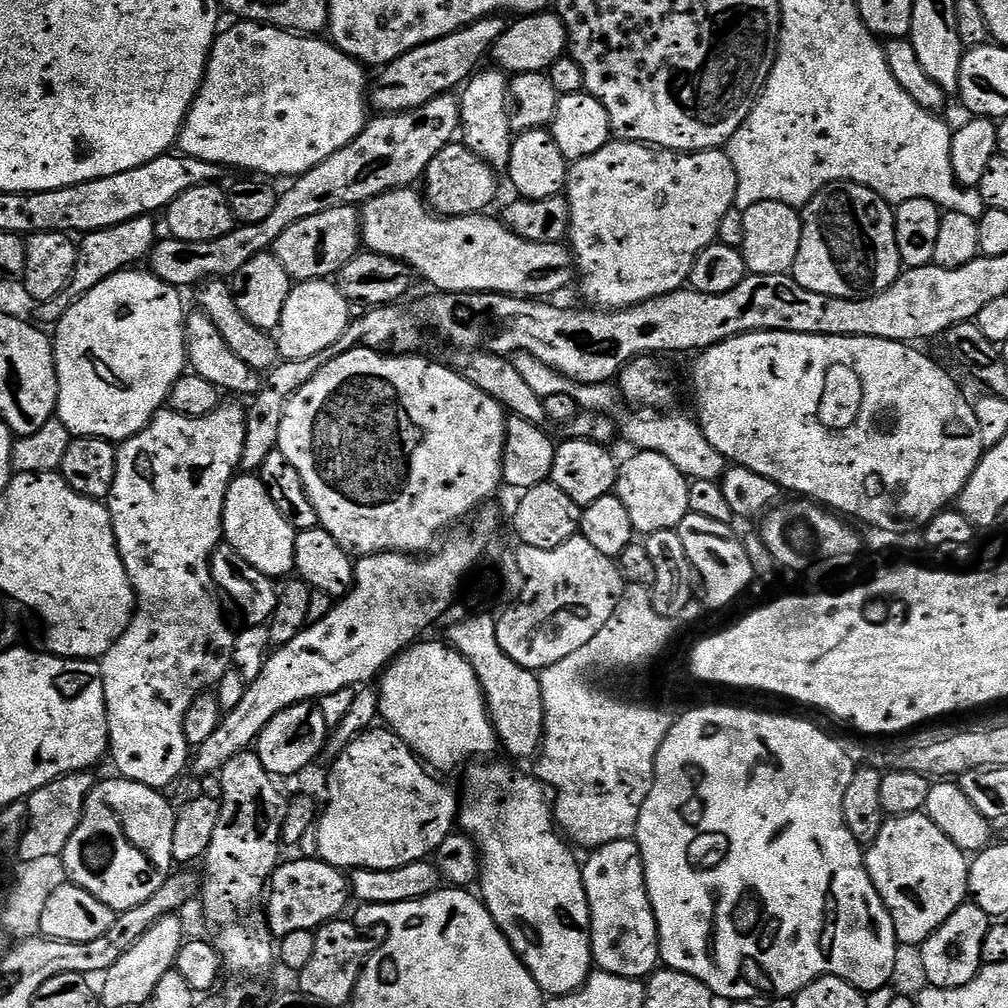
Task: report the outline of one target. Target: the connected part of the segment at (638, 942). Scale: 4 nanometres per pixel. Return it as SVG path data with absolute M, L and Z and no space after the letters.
M635 839L619 840L595 849L589 856L592 857L588 861L585 859L582 867L592 919L592 963L599 971L609 972L627 980L643 981L656 971L661 958L660 927L652 909L650 894L646 890L646 874L640 847Z

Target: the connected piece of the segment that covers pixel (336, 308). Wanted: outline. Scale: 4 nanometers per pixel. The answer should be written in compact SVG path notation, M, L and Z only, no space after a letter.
M331 279L293 283L286 298L286 307L282 312L282 322L276 336L281 361L314 358L314 354L322 354L322 350L332 348L334 342L338 342L338 338L342 338L348 328L348 308L350 301Z

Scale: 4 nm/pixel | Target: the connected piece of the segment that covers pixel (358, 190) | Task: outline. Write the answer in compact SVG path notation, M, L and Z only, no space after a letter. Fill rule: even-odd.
M455 95L439 96L422 106L418 106L409 112L395 114L380 114L369 121L362 134L350 142L350 146L344 146L338 150L338 154L330 154L326 162L314 166L306 174L295 177L292 184L277 199L274 211L263 222L253 224L237 223L235 228L230 229L222 238L214 238L206 242L186 242L175 238L161 239L152 249L150 257L150 271L159 280L165 280L167 284L181 290L187 290L191 284L203 285L210 280L224 280L238 274L250 258L258 254L275 249L278 238L282 238L285 230L290 230L294 222L302 222L302 218L314 218L314 214L322 214L326 210L335 208L351 208L363 206L376 196L387 192L393 192L399 188L412 188L423 177L425 170L438 158L438 154L447 144L453 143L460 132L460 101Z

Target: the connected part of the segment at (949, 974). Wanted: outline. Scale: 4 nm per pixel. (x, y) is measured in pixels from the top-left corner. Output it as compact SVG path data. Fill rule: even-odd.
M965 902L925 944L919 945L920 964L924 967L924 976L933 988L957 988L966 986L979 974L984 959L982 958L982 942L986 942L986 934L990 927L990 917L977 904Z

